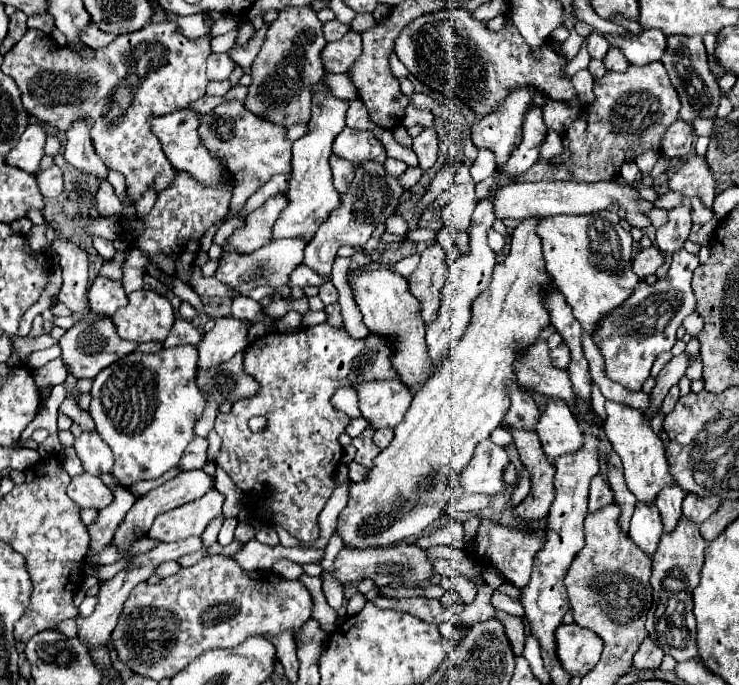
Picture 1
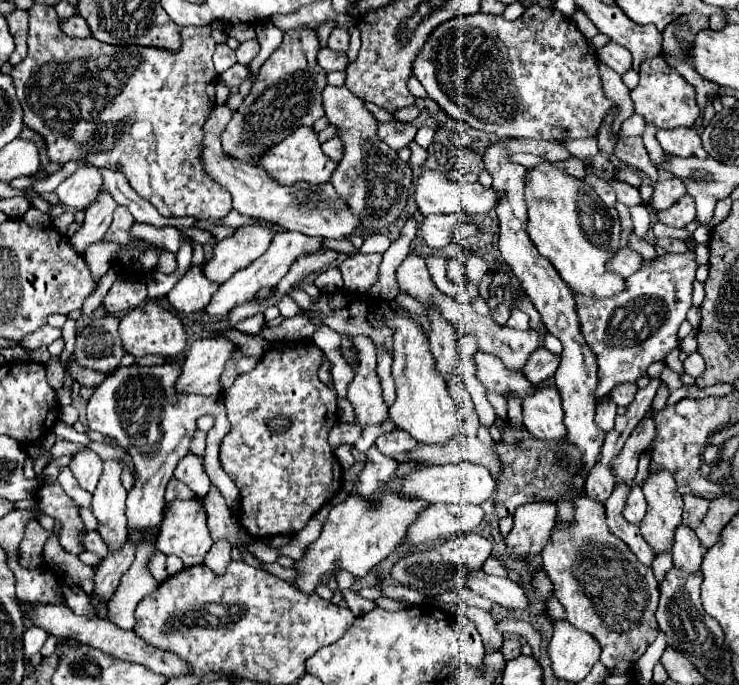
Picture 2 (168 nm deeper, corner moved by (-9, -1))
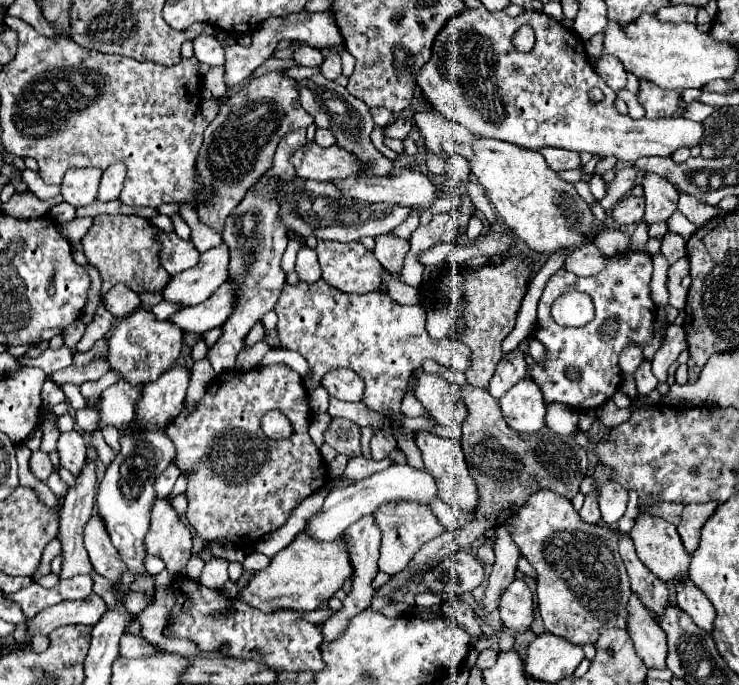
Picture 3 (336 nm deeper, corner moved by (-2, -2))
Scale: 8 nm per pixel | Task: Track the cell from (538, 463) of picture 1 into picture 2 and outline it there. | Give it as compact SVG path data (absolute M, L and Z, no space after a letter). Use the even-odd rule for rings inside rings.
M535 500L515 510L513 530L509 532L507 546L511 556L527 556L541 552L545 540L551 536L557 518L557 506L549 500Z

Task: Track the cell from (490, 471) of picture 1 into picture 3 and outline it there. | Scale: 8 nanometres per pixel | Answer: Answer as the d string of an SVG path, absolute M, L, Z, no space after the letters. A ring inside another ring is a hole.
M390 465L380 473L374 473L362 481L356 481L348 487L340 487L340 489L332 489L322 505L322 511L314 517L310 517L306 521L306 527L302 529L308 537L312 537L314 541L336 541L338 537L342 537L342 533L356 523L360 517L374 513L380 505L390 503L390 501L400 501L400 499L408 499L408 501L420 501L420 503L428 503L432 497L436 495L436 483L432 479L432 475L428 471L416 471L410 465Z

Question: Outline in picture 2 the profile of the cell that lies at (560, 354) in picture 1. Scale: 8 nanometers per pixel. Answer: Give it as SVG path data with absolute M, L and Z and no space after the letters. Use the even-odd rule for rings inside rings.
M539 348L537 352L533 352L527 360L527 366L523 368L523 374L527 376L527 380L531 380L533 384L539 384L547 378L551 378L555 374L555 370L559 368L561 356L553 354L545 348Z

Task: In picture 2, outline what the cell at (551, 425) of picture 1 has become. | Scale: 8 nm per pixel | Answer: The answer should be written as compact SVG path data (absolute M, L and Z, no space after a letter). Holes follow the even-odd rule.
M555 386L537 388L533 396L523 398L523 424L539 440L561 440L565 436L563 406L561 406L561 396Z

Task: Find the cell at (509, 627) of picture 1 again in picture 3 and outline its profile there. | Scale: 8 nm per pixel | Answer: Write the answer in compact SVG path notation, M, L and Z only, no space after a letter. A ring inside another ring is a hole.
M484 649L480 655L478 655L478 659L476 659L476 667L478 669L488 669L488 667L492 667L496 663L496 651L494 649Z

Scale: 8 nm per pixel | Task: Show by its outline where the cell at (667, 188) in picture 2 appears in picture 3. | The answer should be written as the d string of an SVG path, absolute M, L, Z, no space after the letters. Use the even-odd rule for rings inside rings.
M628 195L622 201L616 203L616 207L612 209L612 219L618 225L632 225L636 221L640 221L644 217L644 197L634 197Z

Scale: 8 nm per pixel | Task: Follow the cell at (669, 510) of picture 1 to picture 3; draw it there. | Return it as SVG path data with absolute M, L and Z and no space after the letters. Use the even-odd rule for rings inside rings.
M686 581L686 585L676 585L676 591L678 591L678 607L686 611L700 629L712 633L716 611L712 609L712 603L706 599L706 595L692 581Z

